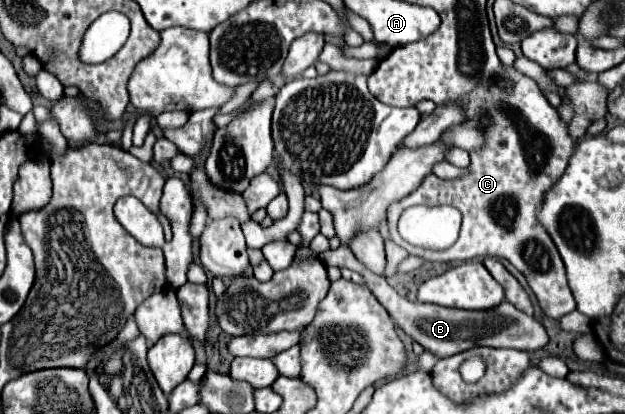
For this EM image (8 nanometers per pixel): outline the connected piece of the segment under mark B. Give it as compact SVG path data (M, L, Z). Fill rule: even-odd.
M341 245L337 251L327 251L319 255L325 265L337 265L357 271L371 293L377 297L377 301L387 309L387 313L393 317L393 321L409 335L413 341L423 345L425 351L441 357L451 357L455 353L467 351L471 347L507 347L507 349L521 349L521 351L537 351L549 343L549 335L545 327L531 315L525 315L523 311L515 309L511 303L501 303L495 309L489 311L457 311L449 307L437 307L437 305L423 305L423 303L411 303L397 295L393 287L387 285L387 281L375 273L371 273L365 265L361 265L359 259L355 259L353 251L347 245Z

